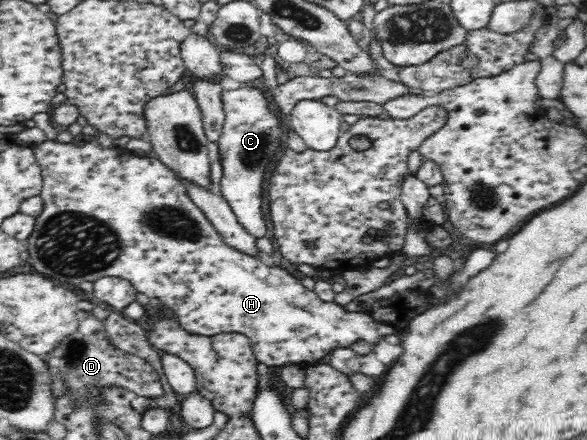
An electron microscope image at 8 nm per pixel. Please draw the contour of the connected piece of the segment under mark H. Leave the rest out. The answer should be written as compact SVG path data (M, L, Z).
M47 139L40 143L31 145L36 161L41 167L42 188L40 197L43 199L44 207L41 214L36 216L33 232L26 238L24 245L25 250L29 253L27 262L41 274L45 274L49 279L57 280L61 284L83 284L83 282L95 282L103 277L114 277L128 280L134 289L141 294L151 297L157 297L169 310L177 315L177 321L181 323L181 327L185 331L201 336L215 336L220 333L238 333L246 339L250 340L251 348L257 357L257 362L264 362L267 366L295 364L315 364L330 355L337 348L350 348L351 344L357 339L365 340L369 344L379 341L379 338L387 335L397 335L399 328L389 323L382 323L373 318L368 312L353 312L347 310L345 305L341 305L336 301L325 302L317 296L313 290L309 290L301 279L296 278L286 269L279 266L268 266L264 264L260 258L249 253L245 253L235 247L229 246L223 241L223 235L217 232L215 225L206 217L191 199L183 181L169 170L159 159L152 154L147 156L135 155L129 153L129 149L123 147L103 147L97 139L91 139L83 144L73 142L60 142L56 139Z

